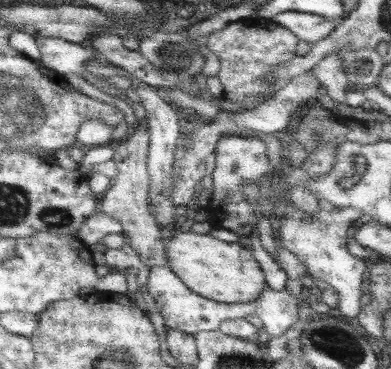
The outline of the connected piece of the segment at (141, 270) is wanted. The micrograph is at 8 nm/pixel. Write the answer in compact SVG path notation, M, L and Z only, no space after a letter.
M121 232L124 238L124 244L119 249L105 249L103 258L101 258L101 265L105 265L111 271L123 272L127 268L136 268L136 281L138 287L145 286L148 277L148 269L137 254L133 252L133 248L126 244L125 234Z

